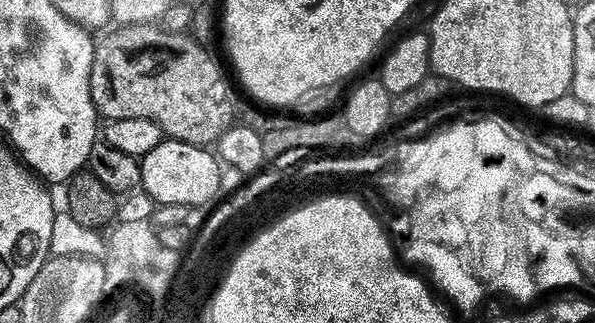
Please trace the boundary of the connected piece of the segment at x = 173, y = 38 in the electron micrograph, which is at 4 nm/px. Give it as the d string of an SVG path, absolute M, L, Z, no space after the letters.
M146 24L121 26L114 34L108 34L96 43L91 72L91 96L102 119L118 122L124 118L150 118L161 125L170 139L203 147L216 143L234 125L237 94L224 68L188 33L172 35L159 24Z

